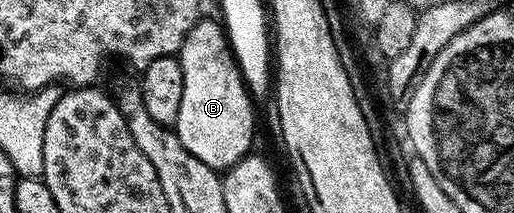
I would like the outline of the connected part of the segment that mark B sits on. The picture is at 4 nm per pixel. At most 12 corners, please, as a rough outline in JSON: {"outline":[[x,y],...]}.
{"outline":[[224,25],[178,50],[174,131],[226,170],[252,151],[257,108]]}

